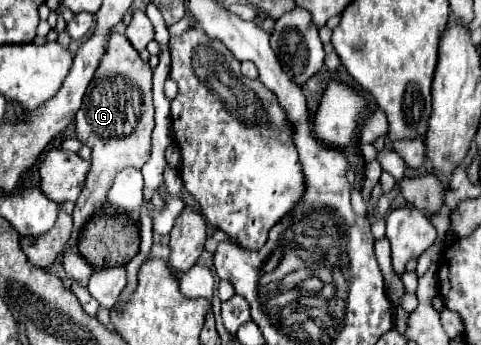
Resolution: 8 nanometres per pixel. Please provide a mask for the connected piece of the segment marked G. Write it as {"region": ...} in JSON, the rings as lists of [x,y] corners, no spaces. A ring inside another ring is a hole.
{"region":[[[110,33],[106,51],[90,87],[86,99],[76,113],[76,137],[82,145],[92,149],[92,167],[86,177],[82,195],[74,207],[74,231],[66,249],[76,247],[82,225],[94,215],[94,211],[106,203],[106,191],[110,189],[116,173],[126,167],[142,167],[150,159],[150,135],[154,129],[154,103],[152,103],[152,69],[144,63],[130,41],[120,33]]]}

